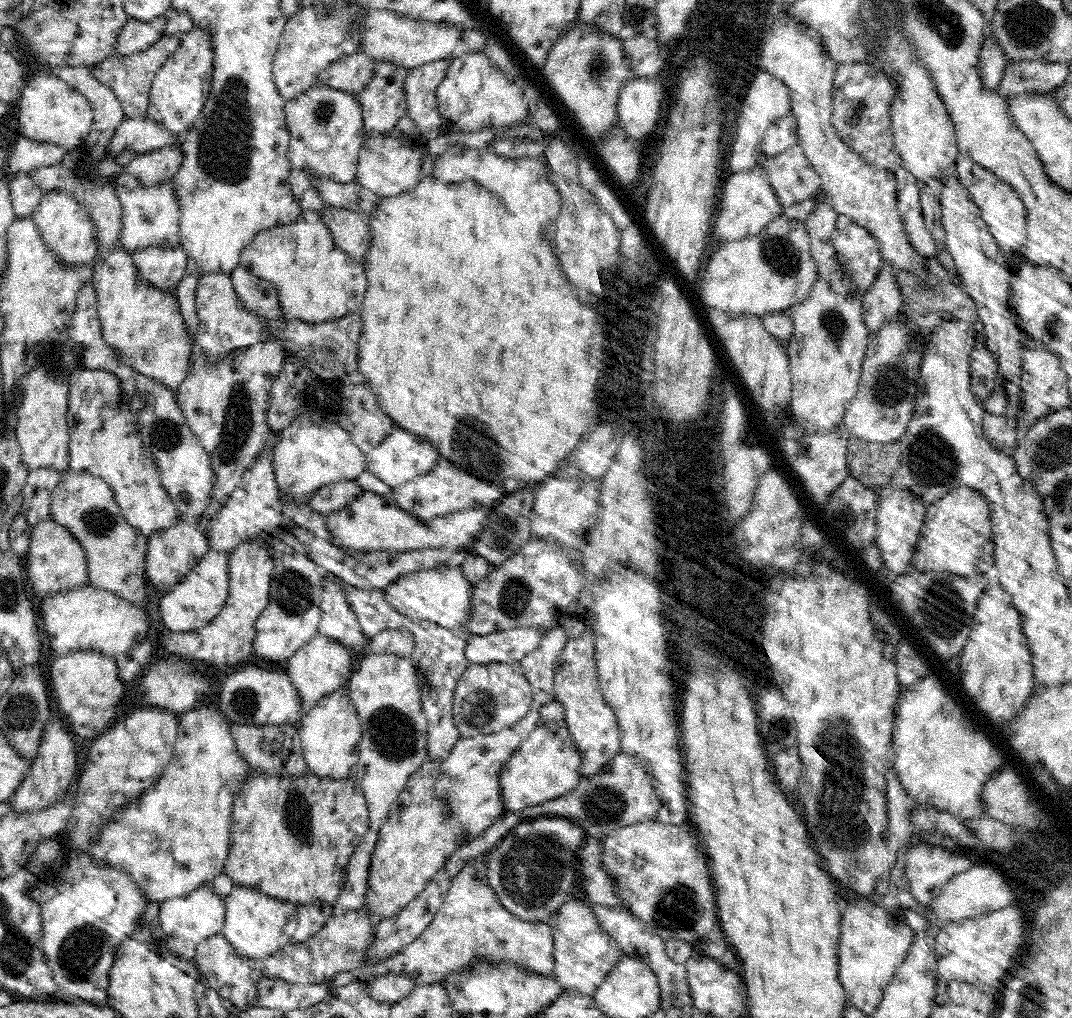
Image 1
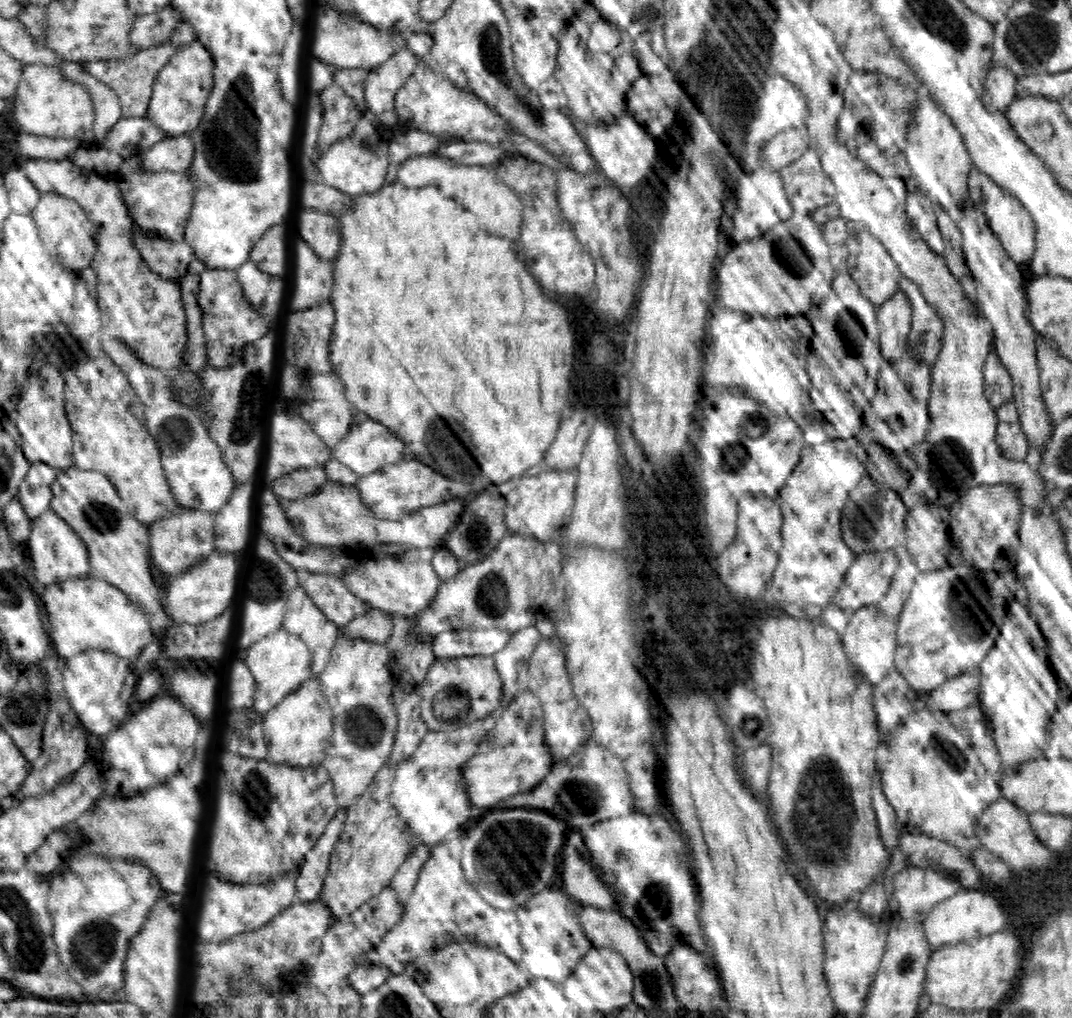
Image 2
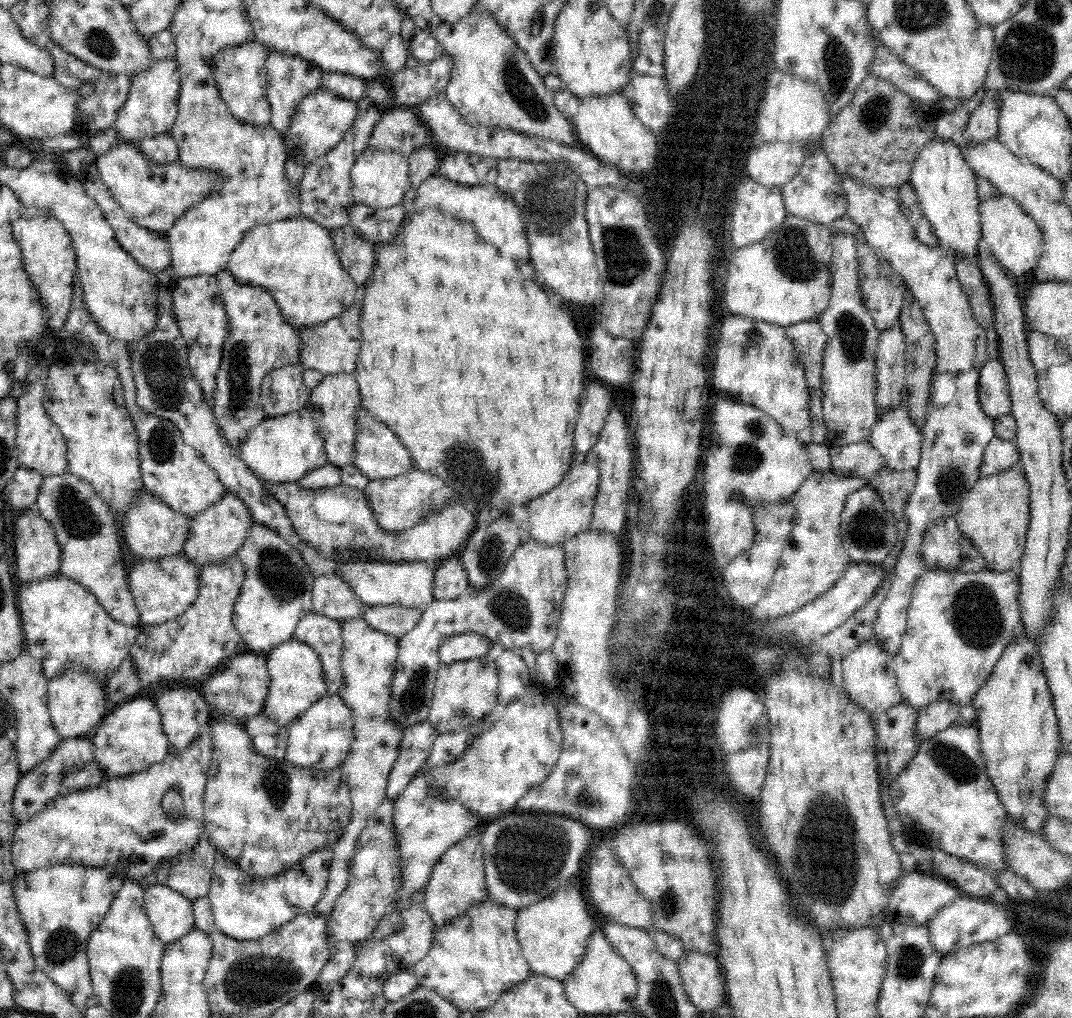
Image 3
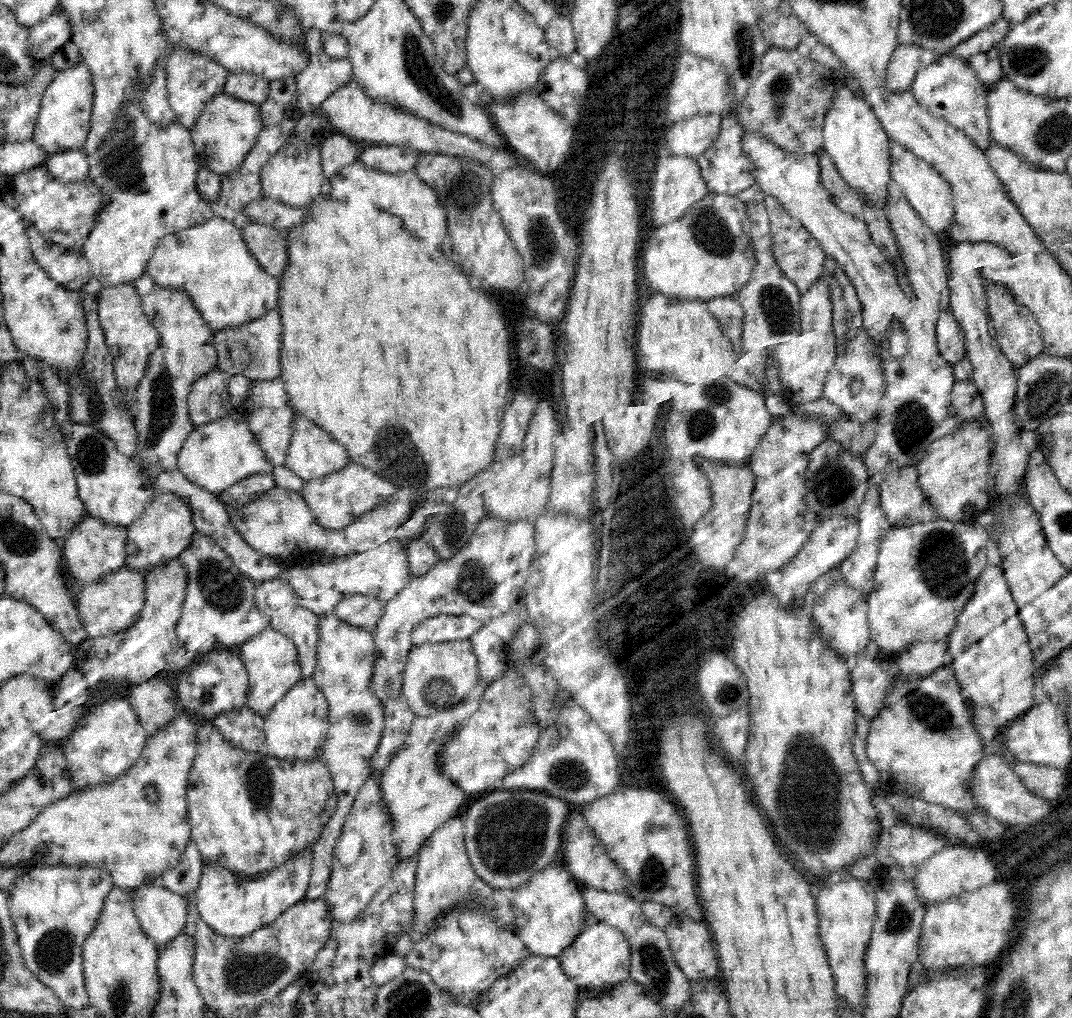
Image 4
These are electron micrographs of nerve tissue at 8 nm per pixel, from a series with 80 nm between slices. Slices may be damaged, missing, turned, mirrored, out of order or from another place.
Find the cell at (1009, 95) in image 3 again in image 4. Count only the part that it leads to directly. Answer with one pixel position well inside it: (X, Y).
(945, 85)

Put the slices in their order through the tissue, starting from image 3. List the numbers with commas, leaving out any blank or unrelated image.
3, 4, 2, 1

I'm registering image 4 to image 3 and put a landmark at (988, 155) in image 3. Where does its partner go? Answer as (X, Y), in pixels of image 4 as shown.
(899, 121)

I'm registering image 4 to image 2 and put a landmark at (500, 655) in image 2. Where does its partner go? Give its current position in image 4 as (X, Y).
(481, 636)

